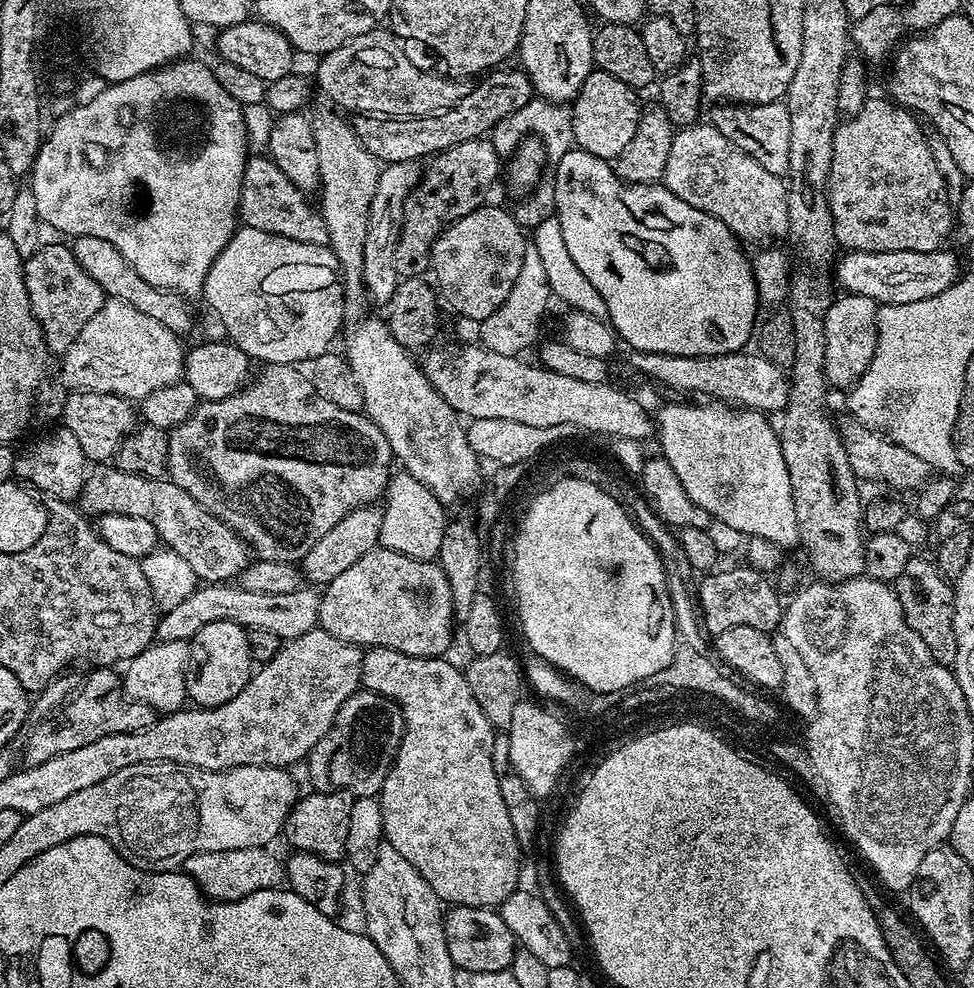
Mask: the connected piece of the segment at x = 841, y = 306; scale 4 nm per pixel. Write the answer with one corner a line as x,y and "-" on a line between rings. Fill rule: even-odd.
840,294
835,297
825,322
825,378
834,389
851,389
870,366
876,351
876,313
878,305
869,296

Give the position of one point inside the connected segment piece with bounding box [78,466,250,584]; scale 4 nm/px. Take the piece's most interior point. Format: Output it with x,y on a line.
217,554

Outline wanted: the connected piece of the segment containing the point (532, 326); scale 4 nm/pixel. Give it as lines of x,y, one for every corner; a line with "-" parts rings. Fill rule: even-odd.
531,242
525,243
522,267
518,270
518,276
510,294
507,295
506,302
477,325
481,347
506,357
520,356
528,346
537,343
540,320
551,298
549,278
543,267
542,258
539,257
538,248

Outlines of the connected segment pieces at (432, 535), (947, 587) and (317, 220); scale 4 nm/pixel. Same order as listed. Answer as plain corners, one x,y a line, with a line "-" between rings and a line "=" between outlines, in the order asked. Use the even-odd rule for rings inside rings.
397,471
388,481
382,507
384,517
379,547
406,554
415,560
435,561
439,557
446,527
446,510
429,488
422,486
422,482
418,482
409,472
=
914,554
910,562
906,562
906,570
902,570
900,577
894,581
894,591
898,602
902,602
902,614
910,630
914,630
914,634
926,642
926,650
934,654
939,664
955,665
958,654
958,638
954,634
956,593
949,580
936,569
935,563
=
249,155
245,159
238,207
238,220
243,227
290,238
294,242
327,245
326,222
308,200
309,197
300,192
267,155

